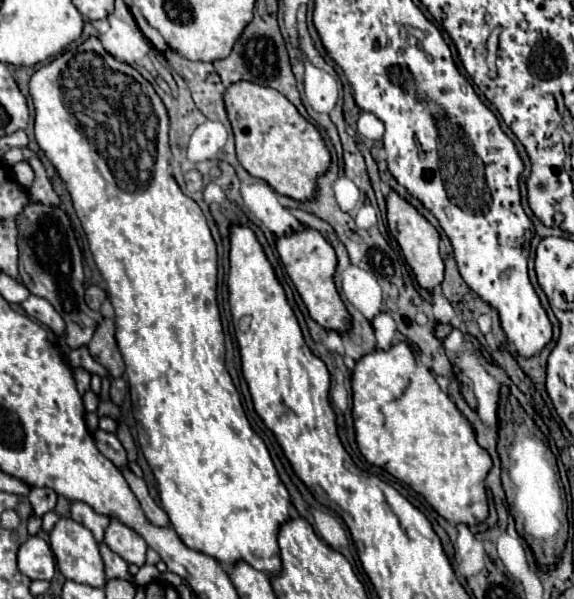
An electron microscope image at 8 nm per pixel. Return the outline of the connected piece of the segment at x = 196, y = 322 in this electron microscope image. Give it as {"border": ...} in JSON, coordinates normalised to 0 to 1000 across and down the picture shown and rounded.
{"border":[[[171,62],[150,65],[129,85],[111,85],[108,92],[91,98],[84,109],[70,112],[52,132],[52,159],[56,159],[59,182],[63,182],[63,202],[59,202],[63,235],[66,235],[70,249],[84,259],[91,275],[98,279],[108,302],[115,306],[125,339],[129,339],[129,349],[132,349],[132,359],[150,386],[164,436],[188,472],[192,506],[202,519],[202,569],[206,569],[206,586],[213,589],[213,599],[220,606],[230,683],[233,683],[237,713],[240,713],[240,736],[244,736],[251,763],[258,766],[258,776],[268,790],[282,850],[293,856],[303,886],[314,893],[314,900],[324,913],[359,923],[397,947],[408,947],[411,940],[425,937],[463,960],[474,960],[474,963],[488,960],[491,933],[488,933],[488,917],[484,917],[481,900],[484,900],[488,880],[509,866],[505,823],[495,813],[495,806],[488,803],[484,786],[470,766],[470,756],[467,756],[460,736],[436,713],[429,689],[422,683],[422,673],[418,673],[418,659],[404,639],[401,623],[390,613],[390,553],[387,553],[380,506],[376,506],[376,406],[366,392],[366,382],[359,376],[359,362],[352,359],[352,349],[341,342],[341,336],[334,336],[331,329],[324,329],[317,322],[317,316],[310,312],[310,306],[300,299],[300,292],[293,285],[293,262],[296,262],[293,192],[289,192],[289,182],[286,182],[279,162],[237,115],[230,115],[220,105],[202,102],[178,78]]]}

